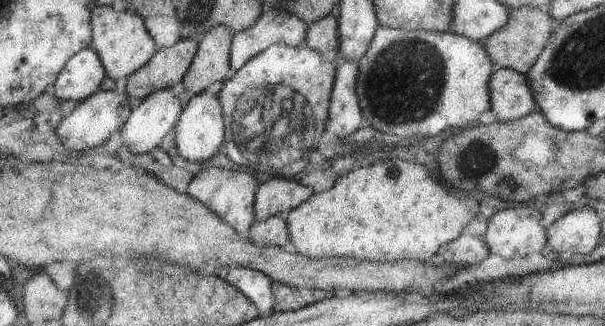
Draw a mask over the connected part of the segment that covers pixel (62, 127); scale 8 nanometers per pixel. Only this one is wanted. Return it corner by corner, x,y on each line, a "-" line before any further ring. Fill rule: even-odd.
114,90
94,93
84,102
79,102
74,112
63,119
57,128
57,135
61,143
71,151
81,154
87,149
98,148
101,143
109,141
111,137
119,135
123,126
127,123
135,104
127,93
117,95

